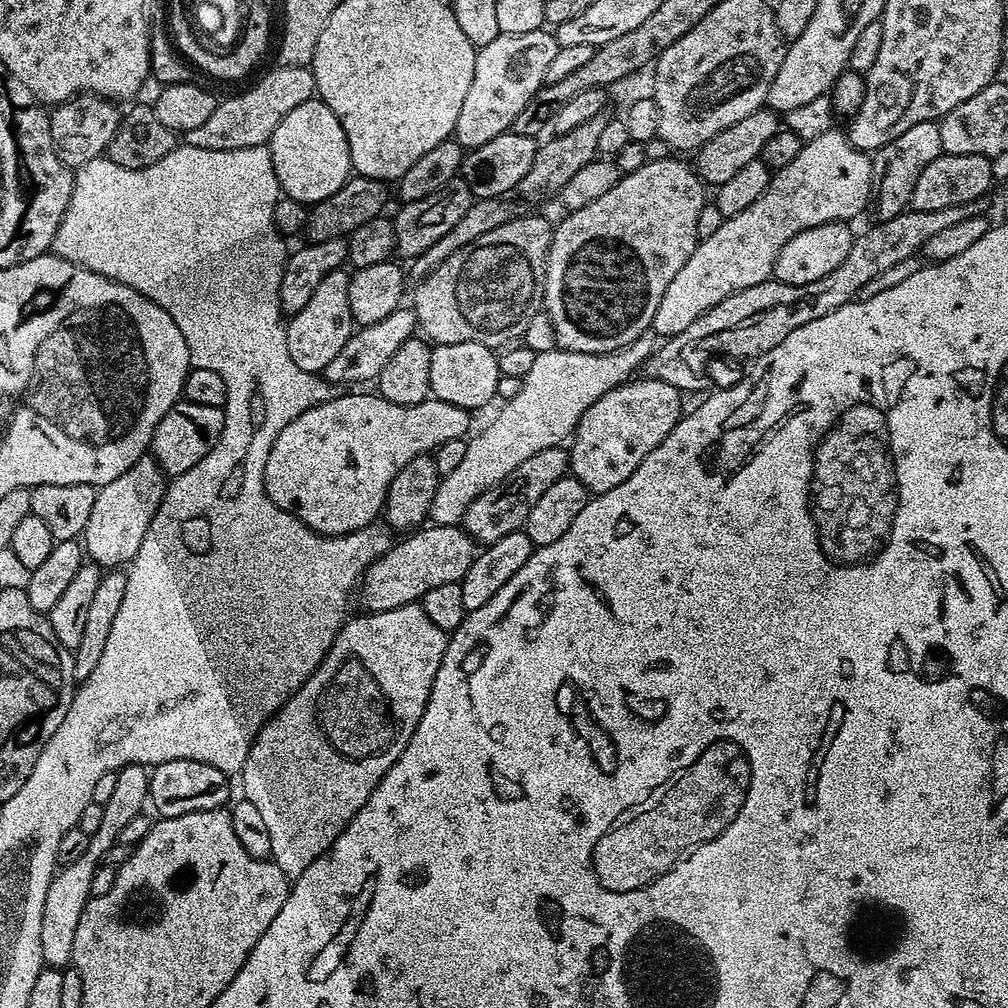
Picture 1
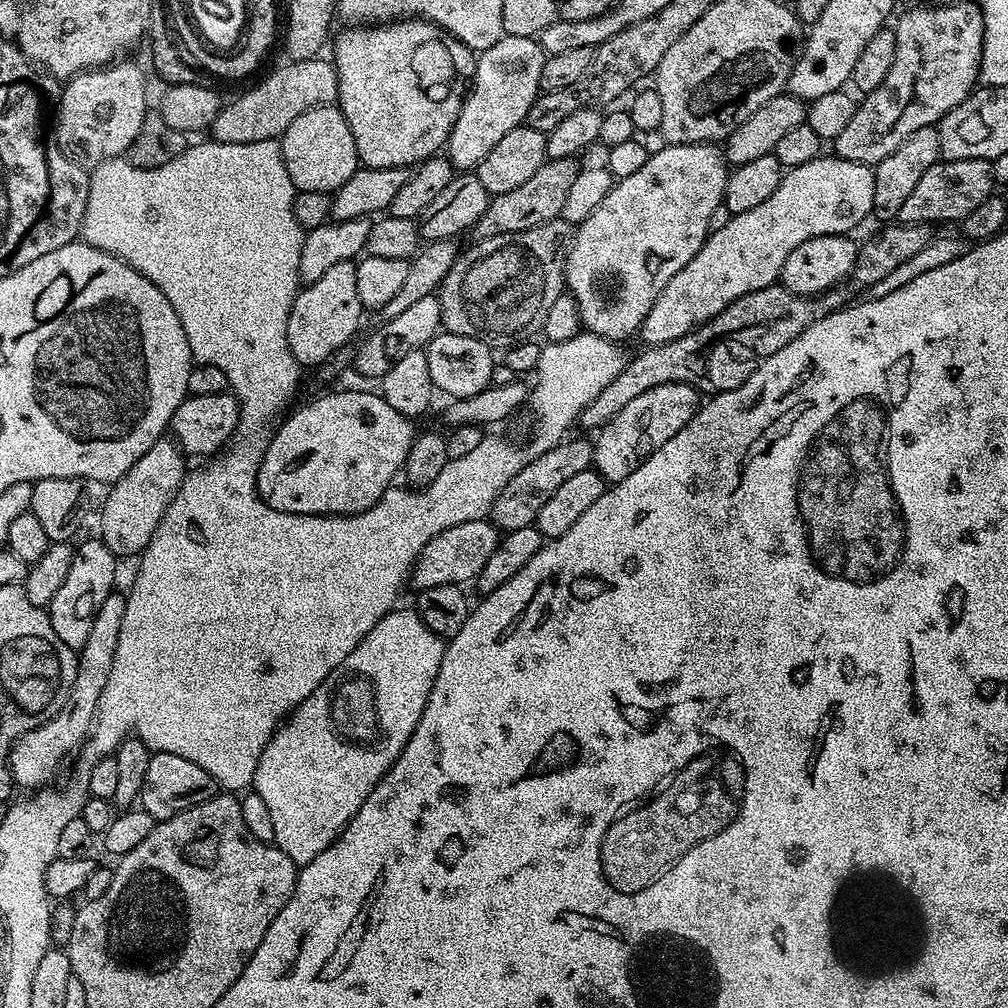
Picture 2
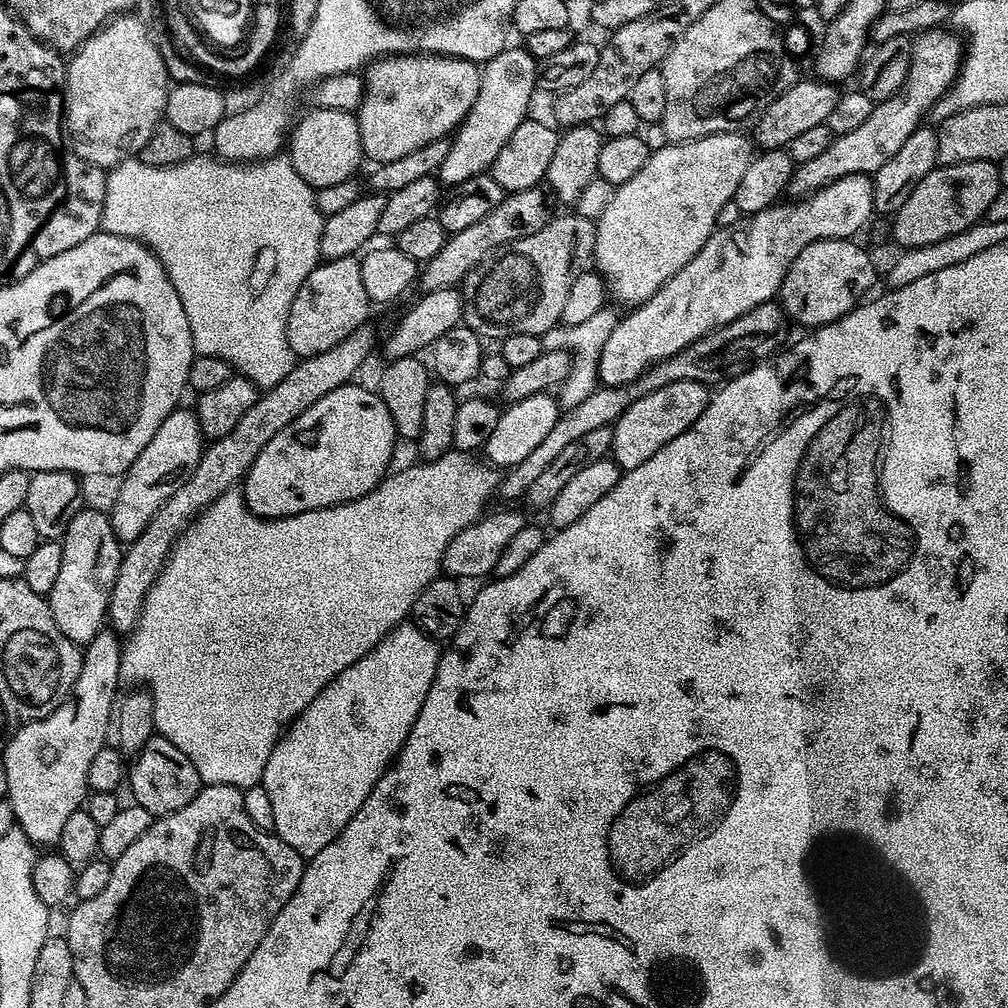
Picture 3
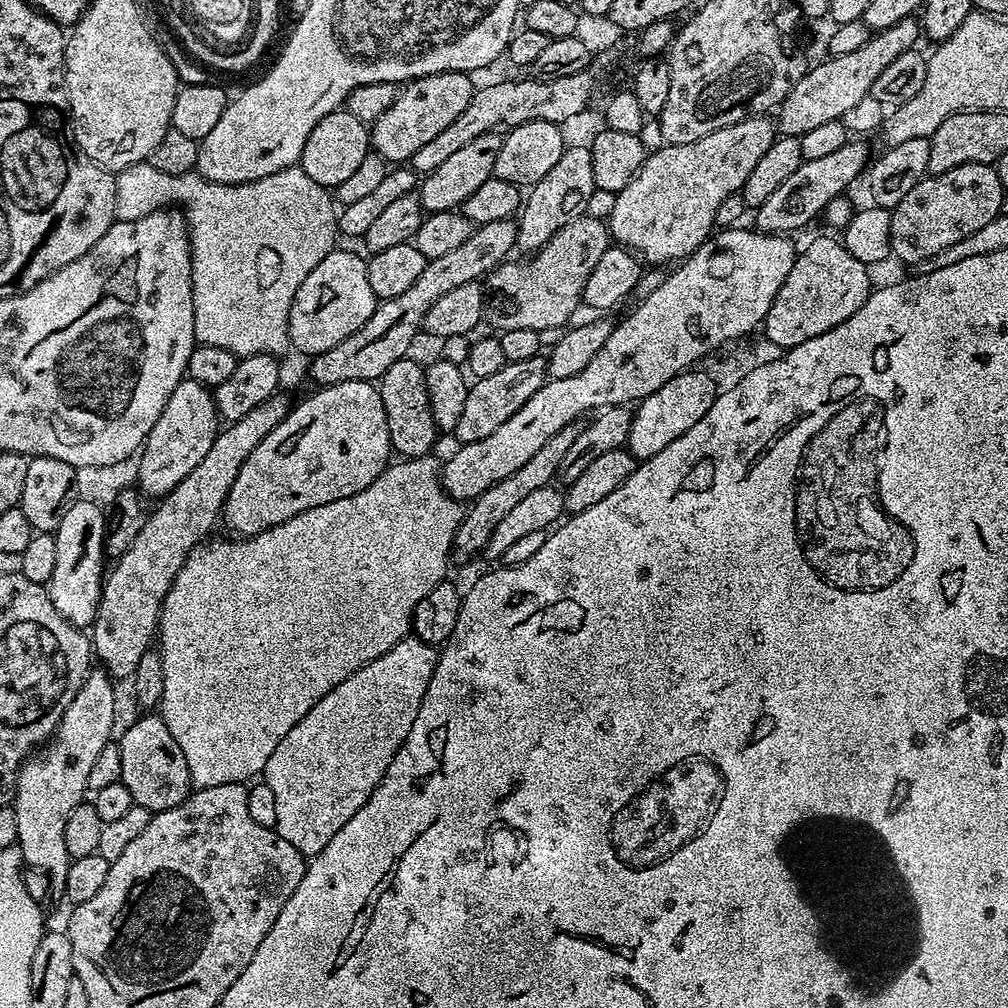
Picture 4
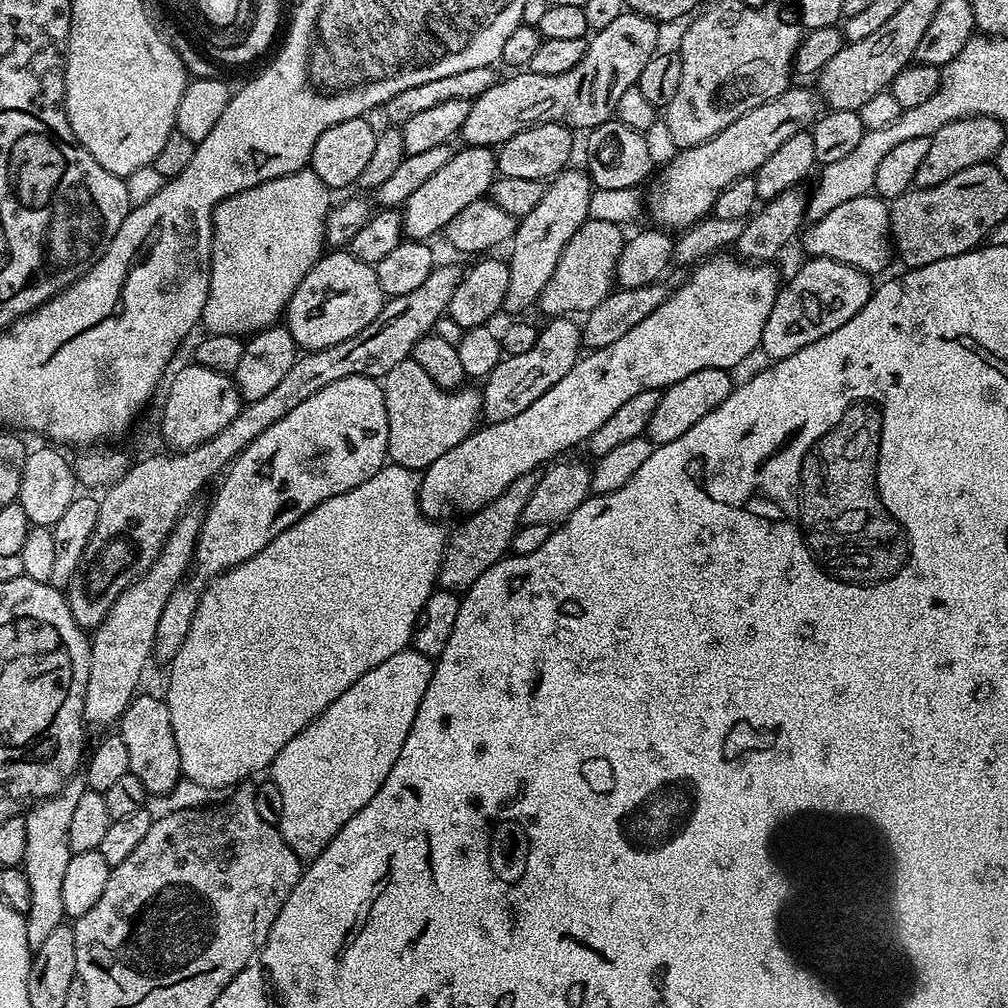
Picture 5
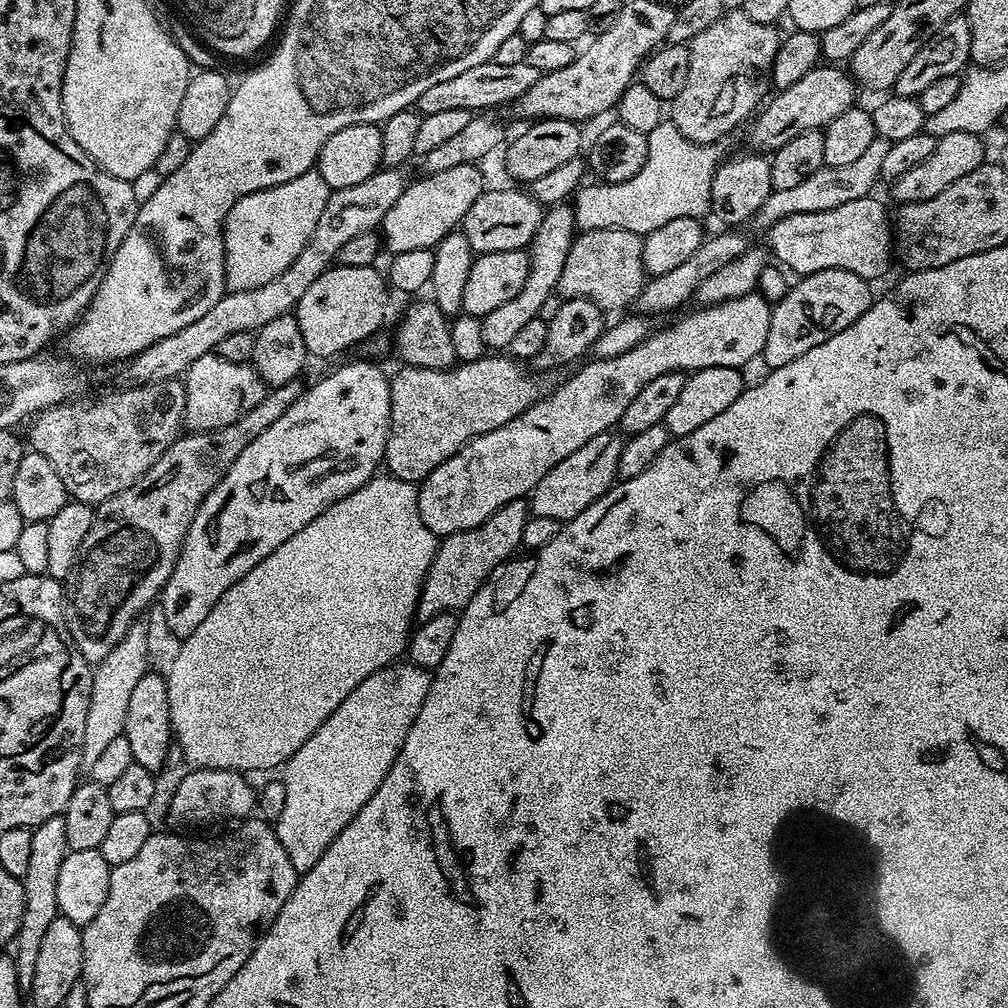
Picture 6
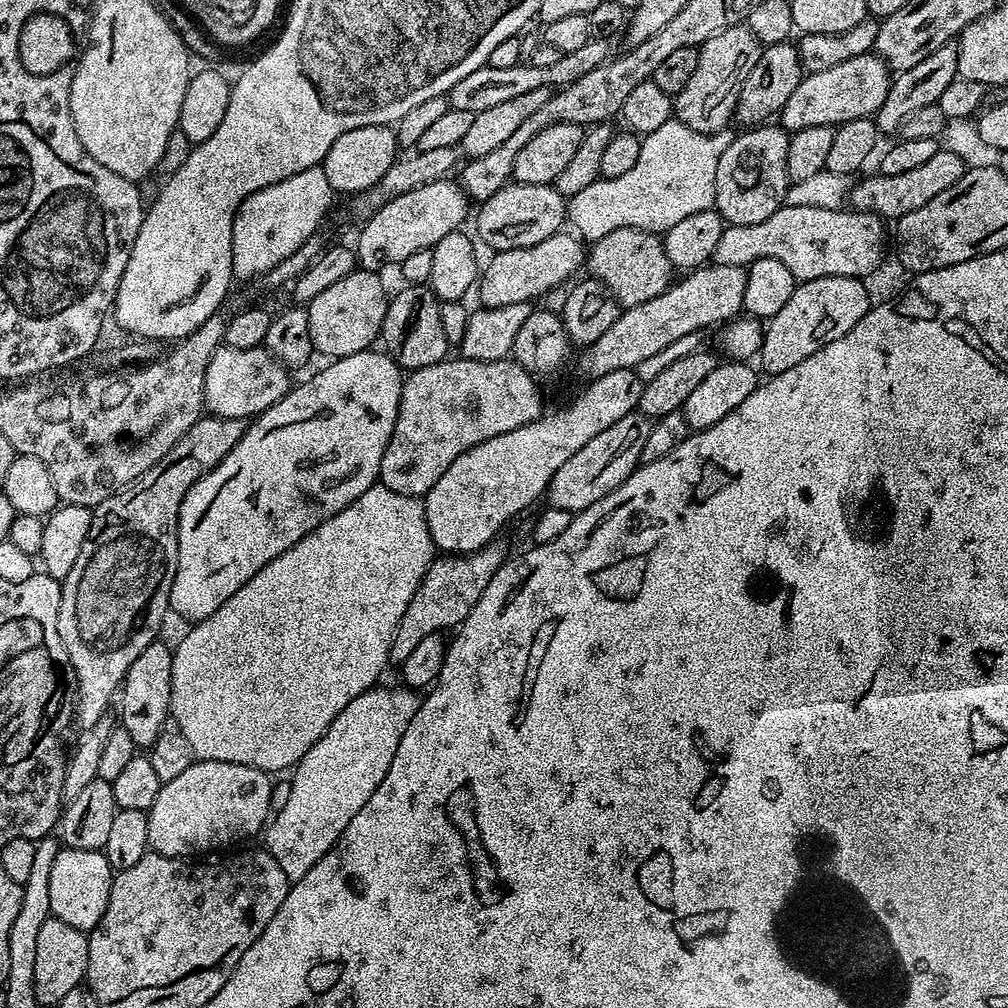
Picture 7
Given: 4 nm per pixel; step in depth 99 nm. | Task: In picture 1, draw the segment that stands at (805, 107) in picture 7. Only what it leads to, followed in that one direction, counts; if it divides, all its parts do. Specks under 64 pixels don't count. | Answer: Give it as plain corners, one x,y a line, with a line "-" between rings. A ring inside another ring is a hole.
649,159
638,170
621,175
614,190
606,190
606,194
602,194
602,198
598,198
598,202
590,202
590,206
582,206
582,210
568,212
565,220
561,224
555,225
552,241
548,247
542,310
548,315
550,322
554,322
554,334
559,347
582,354
617,352
630,342
634,342
634,338
638,338
643,332
651,329
652,319
658,310
658,302
662,302
662,294
666,294
666,286
670,286
674,274
678,274
678,270
682,270
682,266
686,266
686,258
690,258
690,254
698,243
696,227
698,226
698,213
706,202
704,191
706,191
706,185
697,176
696,169
691,163
683,164
680,160

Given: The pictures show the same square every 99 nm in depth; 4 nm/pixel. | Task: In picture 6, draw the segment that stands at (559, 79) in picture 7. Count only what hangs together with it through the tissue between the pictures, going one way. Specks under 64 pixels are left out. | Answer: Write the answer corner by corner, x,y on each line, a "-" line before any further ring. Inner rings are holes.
527,59
507,66
498,66
494,62
470,66
470,70
462,70
462,74
454,74
454,78
445,78
444,81
430,86
430,90
426,90
426,94
416,100
415,107
424,116
438,114
441,110
466,110
473,114
496,110
492,108
499,104
509,105
526,90
530,90
530,86
534,86
541,75
538,70
534,70
534,66
528,64

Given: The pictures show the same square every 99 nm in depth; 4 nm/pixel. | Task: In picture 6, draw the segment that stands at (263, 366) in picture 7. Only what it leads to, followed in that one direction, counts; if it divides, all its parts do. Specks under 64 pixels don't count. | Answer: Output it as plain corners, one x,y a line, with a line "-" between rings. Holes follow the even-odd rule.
215,352
202,354
202,358
198,358
198,362
184,373
182,383
186,390
183,427
194,432
230,426
230,422
242,418
246,410
254,410
266,391
264,380
251,363
226,362
226,358
217,356

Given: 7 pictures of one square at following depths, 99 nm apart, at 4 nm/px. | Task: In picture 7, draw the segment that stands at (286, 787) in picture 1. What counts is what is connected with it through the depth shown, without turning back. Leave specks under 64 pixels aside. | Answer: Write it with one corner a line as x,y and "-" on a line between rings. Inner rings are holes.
373,686
358,694
358,698
354,698
354,702
350,702
350,706
346,706
346,710
342,710
334,722
330,722
326,734
322,734
322,738
318,738
318,742
306,750
290,776
290,799
286,806
282,806
282,810
274,813
270,823
263,829
263,847
274,858
274,862
282,866
282,874
286,874
290,882
301,880
314,867
314,862
321,860
336,845
338,838
342,838
342,830
350,826
350,818
354,818
354,814
358,814
366,802
370,802
370,794
382,786
382,778
386,778
390,762
394,762
394,754
398,754
402,734
406,734
406,726
410,726
420,708
421,697
413,689
407,686
380,687

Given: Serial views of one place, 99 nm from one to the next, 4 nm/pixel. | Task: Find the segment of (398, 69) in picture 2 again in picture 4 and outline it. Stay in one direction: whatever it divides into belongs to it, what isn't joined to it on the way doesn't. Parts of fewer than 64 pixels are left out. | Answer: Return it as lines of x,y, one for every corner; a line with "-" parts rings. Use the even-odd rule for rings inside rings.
439,72
409,80
397,91
390,110
370,126
370,144
378,155
389,162
408,162
426,142
432,141
470,102
474,91
473,77
466,72

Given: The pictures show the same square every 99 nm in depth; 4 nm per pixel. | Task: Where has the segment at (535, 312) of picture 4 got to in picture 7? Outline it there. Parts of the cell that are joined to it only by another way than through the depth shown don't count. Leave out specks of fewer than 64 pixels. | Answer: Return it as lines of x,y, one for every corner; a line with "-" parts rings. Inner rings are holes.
641,228
610,230
610,234
598,238
587,249
586,268
592,271
589,273
595,279
604,281
621,309
642,306
642,302
658,298
674,280
674,269
666,258
663,239
657,233

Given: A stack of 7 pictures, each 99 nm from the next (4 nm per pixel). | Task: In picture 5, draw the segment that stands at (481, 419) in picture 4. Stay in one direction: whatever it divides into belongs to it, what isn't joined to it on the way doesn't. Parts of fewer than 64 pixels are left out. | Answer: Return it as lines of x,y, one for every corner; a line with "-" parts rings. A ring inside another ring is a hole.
567,316
549,319
548,325
539,329
534,346
530,346
530,350
526,350
526,354
504,356
498,362
493,372
486,377
482,384
484,385
482,416
483,419
486,418
485,421
488,424
506,422
506,418
514,418
514,414
522,414
522,410
526,410
526,406
530,406
530,402
538,402
538,398
542,398
542,394
546,394
546,390
550,390
550,386
554,386
554,382
566,378
566,374
570,374
570,370
582,355
582,328
579,323
575,324
574,321
575,319

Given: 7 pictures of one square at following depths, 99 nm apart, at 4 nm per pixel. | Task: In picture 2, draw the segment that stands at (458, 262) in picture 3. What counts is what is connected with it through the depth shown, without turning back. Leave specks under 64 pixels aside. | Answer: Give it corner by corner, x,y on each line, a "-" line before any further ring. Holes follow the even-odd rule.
572,158
548,160
538,170
538,174
533,174
524,185
493,197
487,209
480,215
478,222
473,225
473,237
484,239
494,237
498,233
520,233
522,230
532,229
536,225
557,219
563,203
566,202
567,191
570,190
571,183
574,182
574,178
578,178
580,173
581,165
576,163
577,161

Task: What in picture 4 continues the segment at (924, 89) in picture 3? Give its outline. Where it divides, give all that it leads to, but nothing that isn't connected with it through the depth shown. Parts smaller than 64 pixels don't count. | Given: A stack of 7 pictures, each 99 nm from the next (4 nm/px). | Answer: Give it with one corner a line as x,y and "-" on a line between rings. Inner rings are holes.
856,138
827,156
805,160
794,174
790,174
790,178
786,178
786,182
782,182
782,186
778,186
778,190
774,190
774,194
770,194
770,198
766,198
766,202
762,202
760,208
755,209
755,227
773,234
793,234
806,227
819,212
821,215
827,209
834,197
845,195
849,191
847,188
859,176
861,179
865,175
870,155
863,142
863,139

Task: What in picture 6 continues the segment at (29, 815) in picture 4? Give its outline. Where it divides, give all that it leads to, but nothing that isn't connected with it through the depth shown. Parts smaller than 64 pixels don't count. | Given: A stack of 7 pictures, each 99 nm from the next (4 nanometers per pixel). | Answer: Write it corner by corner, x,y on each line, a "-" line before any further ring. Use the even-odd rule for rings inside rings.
55,816
32,829
30,849
30,867
22,877
24,886
24,913
20,929
14,941
14,963
16,966
16,983
21,989
31,989
34,982
34,966
38,962
38,946
42,946
42,937
50,922
59,913
58,873
62,871
62,862
68,857
70,849
66,842
66,822
63,816

